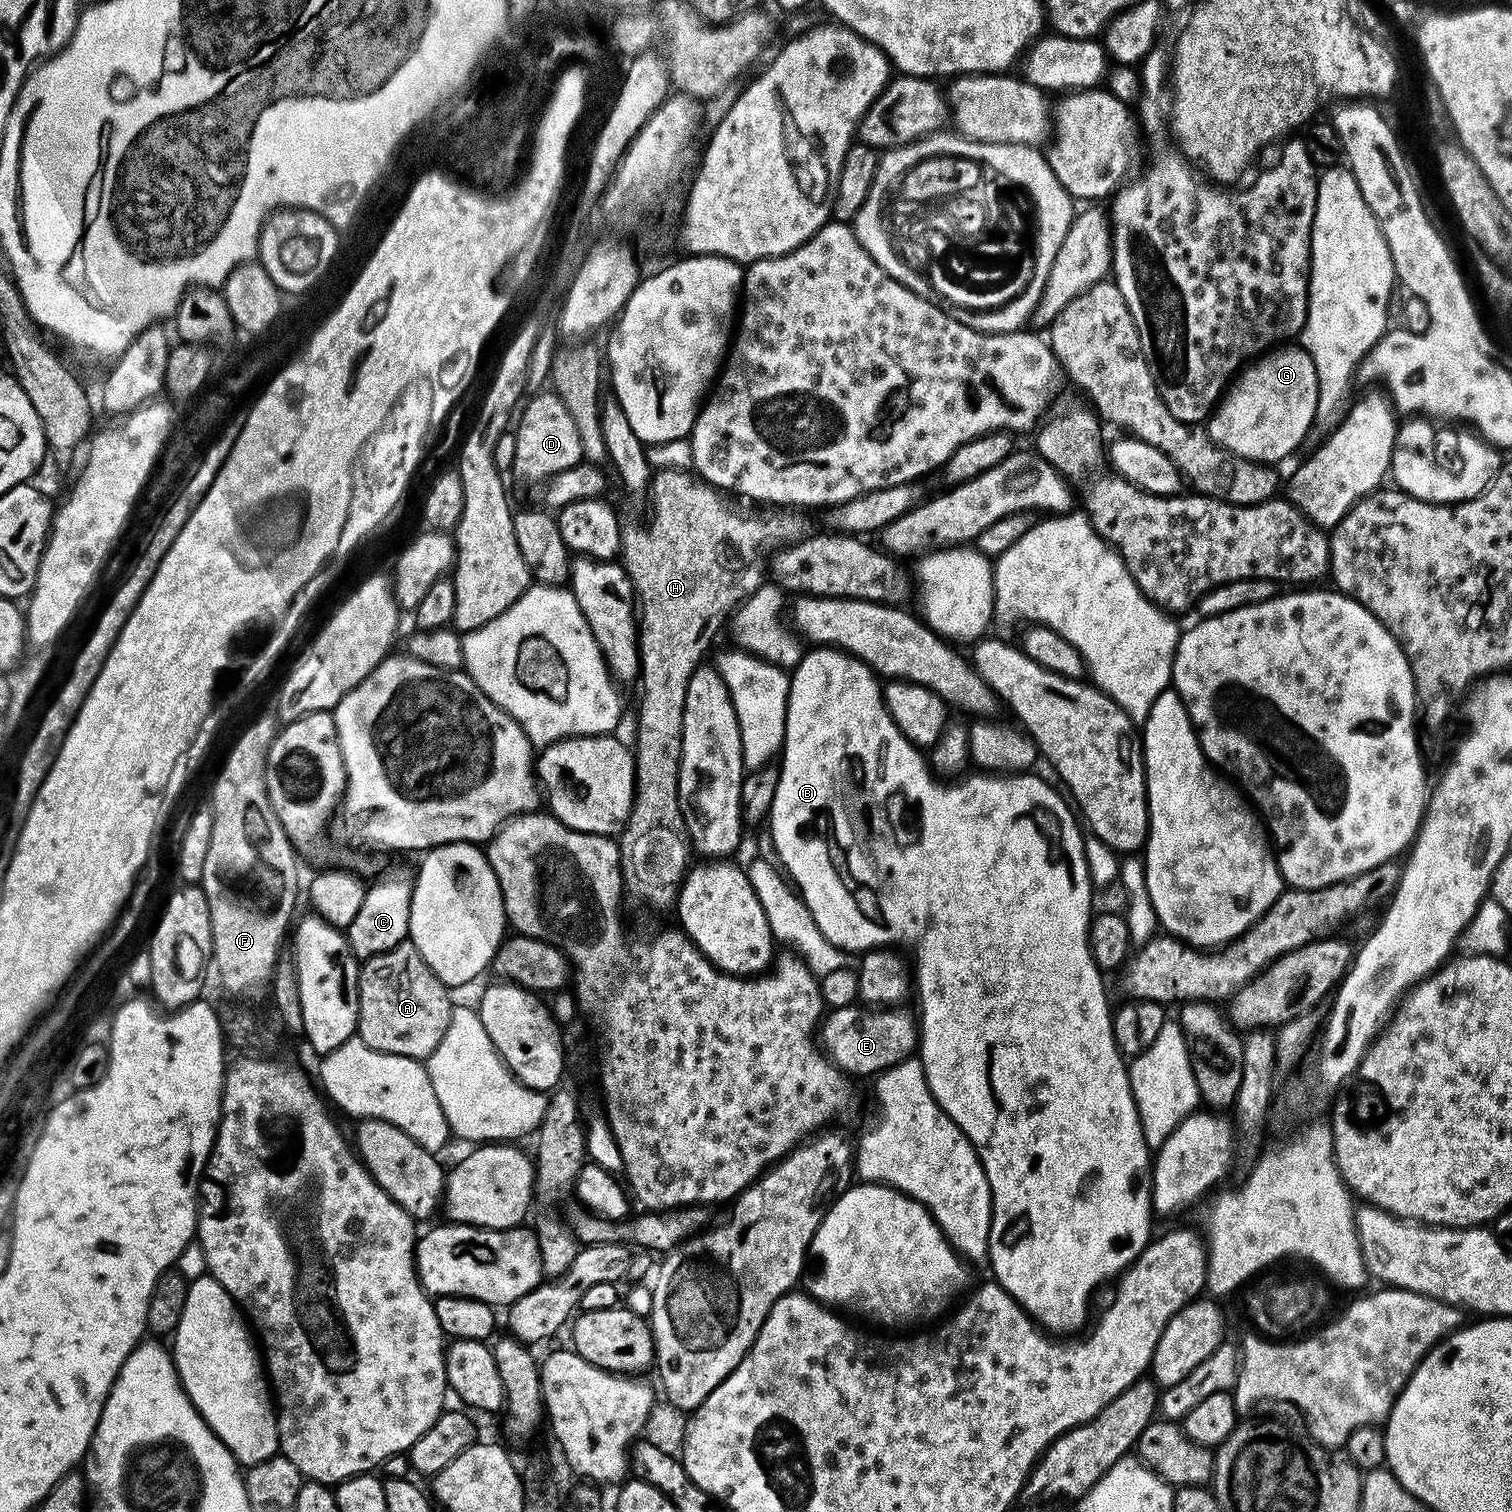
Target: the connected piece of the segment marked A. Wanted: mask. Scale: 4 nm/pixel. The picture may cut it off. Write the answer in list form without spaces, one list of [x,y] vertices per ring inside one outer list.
[[[405,942],[382,954],[371,956],[370,959],[363,961],[360,970],[360,1017],[356,1023],[358,1039],[379,1052],[423,1061],[431,1056],[438,1042],[442,1042],[446,1026],[450,1026],[454,1001],[448,995],[450,995],[448,985],[436,977],[430,966],[426,966],[422,954],[418,954],[412,943]]]

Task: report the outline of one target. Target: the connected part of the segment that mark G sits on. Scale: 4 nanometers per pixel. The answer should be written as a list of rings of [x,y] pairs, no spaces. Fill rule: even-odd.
[[[1276,346],[1263,353],[1229,383],[1206,421],[1208,436],[1219,448],[1244,460],[1255,460],[1272,466],[1277,463],[1275,460],[1286,459],[1303,442],[1308,427],[1316,420],[1318,378],[1314,362],[1310,362],[1310,354],[1306,354],[1306,350],[1299,346],[1288,347],[1292,346]]]

